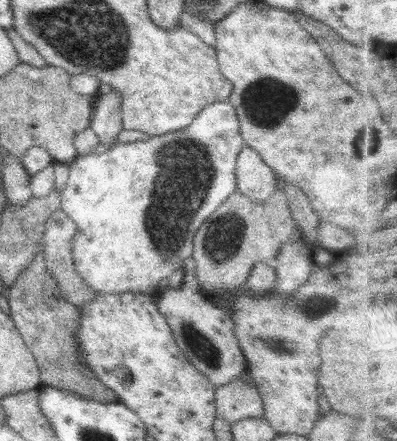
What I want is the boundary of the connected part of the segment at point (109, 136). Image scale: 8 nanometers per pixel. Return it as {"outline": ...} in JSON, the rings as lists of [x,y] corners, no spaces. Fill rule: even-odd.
{"outline":[[[114,91],[99,94],[94,99],[90,127],[103,145],[116,144],[118,133],[123,129],[122,103],[123,98]]]}

